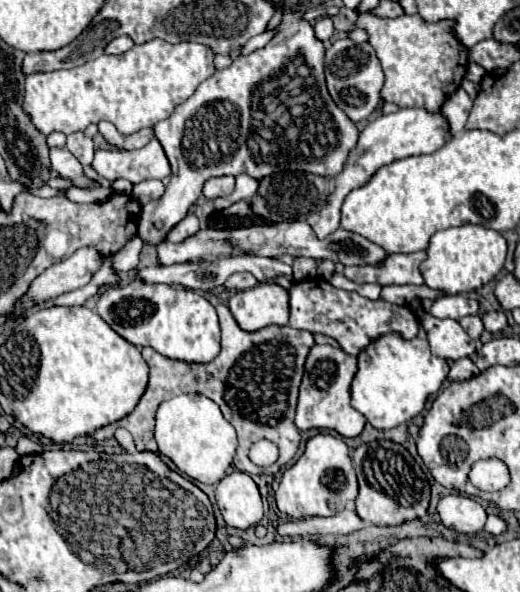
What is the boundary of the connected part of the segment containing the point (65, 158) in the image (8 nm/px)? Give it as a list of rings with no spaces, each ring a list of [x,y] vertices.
[[[66,147],[50,149],[50,159],[52,159],[54,171],[58,171],[58,175],[62,179],[68,179],[74,187],[80,187],[80,189],[96,189],[96,187],[100,187],[98,181],[84,175],[84,169],[82,169],[80,161]]]

